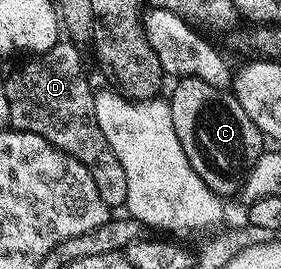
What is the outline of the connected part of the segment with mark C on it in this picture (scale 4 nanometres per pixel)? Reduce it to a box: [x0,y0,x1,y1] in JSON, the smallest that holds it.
[168,77,264,196]

